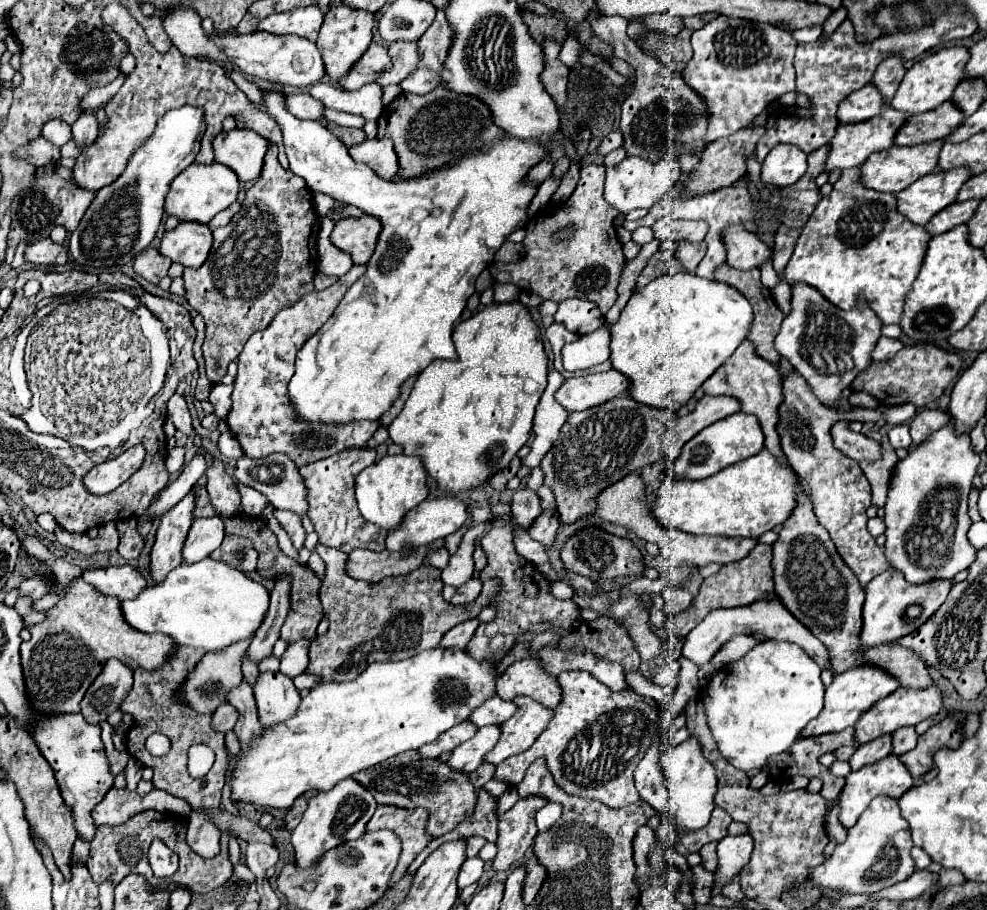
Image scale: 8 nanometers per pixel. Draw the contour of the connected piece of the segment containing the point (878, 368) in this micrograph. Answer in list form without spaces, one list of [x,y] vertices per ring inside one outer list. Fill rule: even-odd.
[[[916,343],[904,347],[894,359],[888,361],[874,361],[868,371],[860,373],[850,389],[864,391],[880,401],[880,405],[900,405],[900,403],[914,403],[918,409],[934,403],[944,389],[954,381],[962,369],[964,359],[958,353],[944,351],[932,343]]]

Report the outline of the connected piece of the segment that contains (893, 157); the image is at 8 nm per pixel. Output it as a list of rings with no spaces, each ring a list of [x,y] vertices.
[[[934,139],[928,143],[920,143],[920,145],[912,145],[912,147],[898,147],[892,145],[884,151],[876,151],[872,153],[860,167],[862,171],[862,179],[866,187],[872,187],[876,191],[888,191],[888,193],[898,193],[902,189],[906,189],[908,185],[912,185],[916,179],[932,173],[936,169],[938,163],[938,155],[942,149],[944,139]]]

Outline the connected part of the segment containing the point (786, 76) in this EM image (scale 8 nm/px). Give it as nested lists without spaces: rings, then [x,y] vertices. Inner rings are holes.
[[[718,17],[692,33],[694,57],[686,65],[682,75],[686,83],[694,91],[700,91],[700,95],[704,95],[704,99],[708,99],[708,105],[712,107],[712,127],[708,127],[708,143],[720,137],[728,137],[740,127],[748,127],[772,101],[778,101],[784,93],[796,87],[796,73],[792,65],[796,45],[796,39],[786,29],[732,17]]]

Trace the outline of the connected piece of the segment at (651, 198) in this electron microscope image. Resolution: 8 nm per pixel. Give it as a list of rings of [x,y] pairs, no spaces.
[[[666,155],[660,163],[648,163],[646,159],[624,159],[622,163],[608,167],[606,169],[606,189],[604,189],[604,199],[608,205],[612,205],[620,213],[628,213],[638,207],[652,207],[656,199],[660,199],[672,183],[676,183],[680,175],[680,165],[672,155]]]

